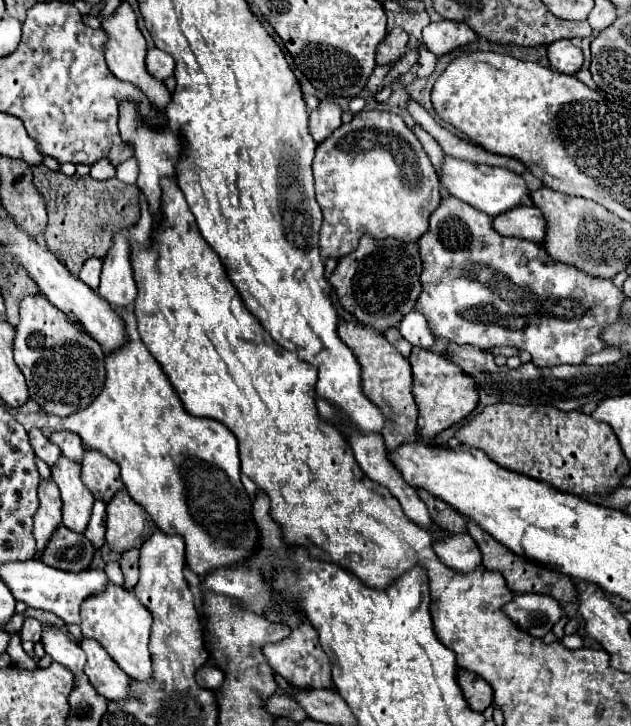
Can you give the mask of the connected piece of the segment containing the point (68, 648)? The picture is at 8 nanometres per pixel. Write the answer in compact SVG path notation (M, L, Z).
M42 624L42 646L46 654L50 654L56 662L64 664L74 674L84 670L84 664L86 664L84 650L68 638L66 626Z

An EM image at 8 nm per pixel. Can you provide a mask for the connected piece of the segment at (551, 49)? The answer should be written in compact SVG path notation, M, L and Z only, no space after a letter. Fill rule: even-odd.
M556 40L548 46L548 60L550 68L562 74L576 74L584 64L584 54L572 40Z

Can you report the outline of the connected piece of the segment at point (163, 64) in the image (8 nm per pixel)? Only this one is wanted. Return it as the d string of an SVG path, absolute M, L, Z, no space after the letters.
M152 48L146 54L146 68L148 68L148 74L152 74L156 80L164 80L174 72L174 58L158 48Z

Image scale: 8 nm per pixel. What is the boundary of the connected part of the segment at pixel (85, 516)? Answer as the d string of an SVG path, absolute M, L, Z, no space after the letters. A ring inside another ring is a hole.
M60 456L52 466L52 480L62 494L62 524L72 532L82 534L90 520L94 496L80 480L80 464Z

